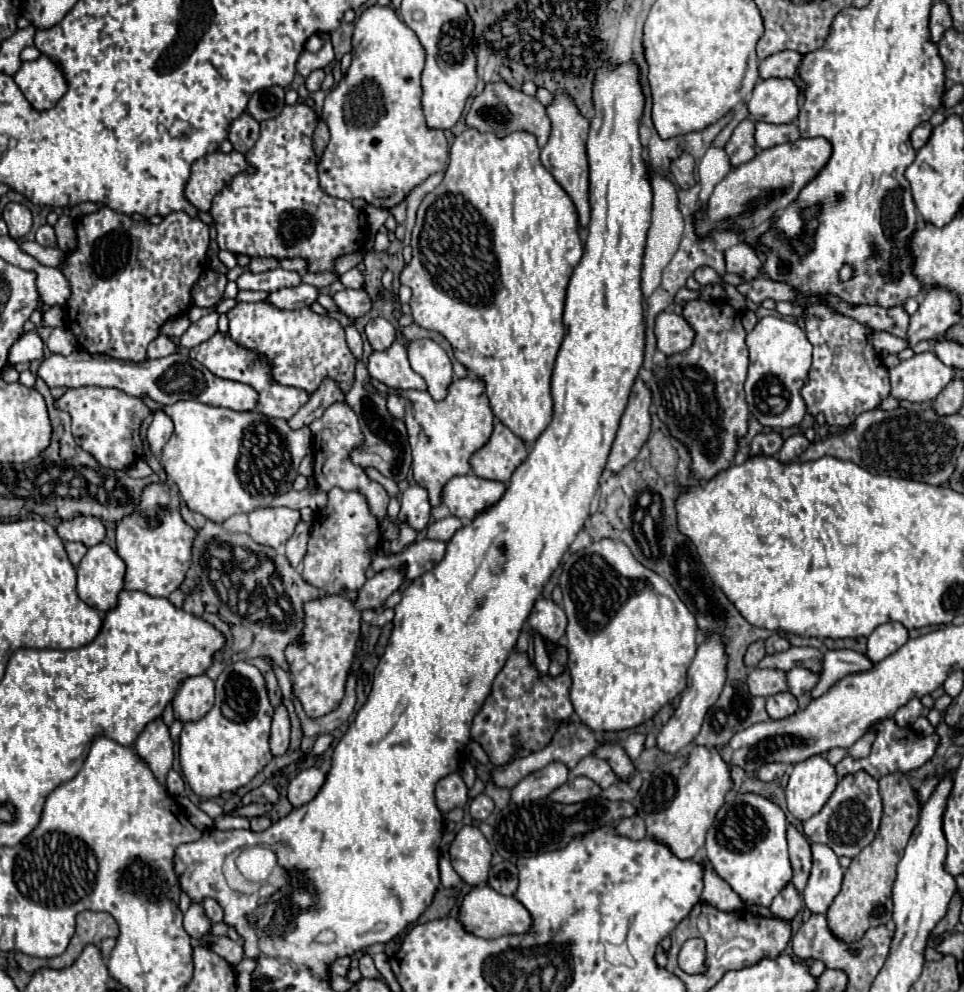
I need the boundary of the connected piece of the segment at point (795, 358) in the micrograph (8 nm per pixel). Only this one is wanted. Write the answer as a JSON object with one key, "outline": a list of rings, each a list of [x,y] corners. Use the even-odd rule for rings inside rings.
{"outline":[[[768,315],[762,317],[746,335],[746,345],[750,351],[750,367],[746,379],[746,401],[750,413],[764,427],[784,429],[798,425],[806,415],[806,403],[800,391],[812,365],[812,343],[808,341],[806,331],[798,323]]]}

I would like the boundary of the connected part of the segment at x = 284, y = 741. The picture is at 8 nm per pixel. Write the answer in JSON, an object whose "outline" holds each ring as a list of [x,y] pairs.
{"outline":[[[280,703],[272,715],[272,733],[270,733],[272,755],[276,757],[284,755],[288,749],[288,743],[290,743],[290,719],[288,719],[286,705]]]}

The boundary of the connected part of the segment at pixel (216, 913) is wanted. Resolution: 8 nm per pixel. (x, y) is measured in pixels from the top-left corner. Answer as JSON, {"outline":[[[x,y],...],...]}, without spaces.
{"outline":[[[206,899],[202,903],[202,907],[204,907],[204,911],[206,911],[206,915],[208,915],[208,919],[212,923],[220,923],[222,921],[222,907],[214,899]]]}

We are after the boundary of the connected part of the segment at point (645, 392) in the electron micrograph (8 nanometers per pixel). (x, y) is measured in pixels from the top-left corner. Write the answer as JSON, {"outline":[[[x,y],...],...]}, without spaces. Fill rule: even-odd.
{"outline":[[[638,377],[630,393],[628,407],[622,415],[606,469],[618,473],[638,455],[650,433],[650,405],[652,405],[652,393],[648,385]]]}

